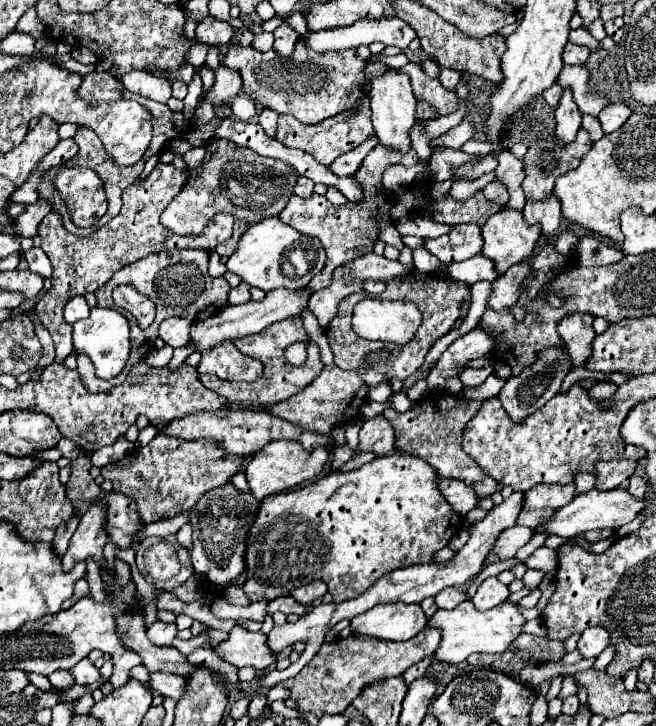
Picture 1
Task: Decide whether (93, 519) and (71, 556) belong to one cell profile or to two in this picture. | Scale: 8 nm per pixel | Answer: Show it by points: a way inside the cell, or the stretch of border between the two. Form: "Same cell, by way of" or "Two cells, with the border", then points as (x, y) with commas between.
Same cell, by way of (82, 546)

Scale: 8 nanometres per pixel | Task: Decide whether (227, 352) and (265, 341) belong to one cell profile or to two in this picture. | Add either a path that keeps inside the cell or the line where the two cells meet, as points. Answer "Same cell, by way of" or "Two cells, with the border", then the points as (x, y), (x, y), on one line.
Two cells, with the border (235, 342), (237, 349), (263, 363), (263, 374), (255, 382)

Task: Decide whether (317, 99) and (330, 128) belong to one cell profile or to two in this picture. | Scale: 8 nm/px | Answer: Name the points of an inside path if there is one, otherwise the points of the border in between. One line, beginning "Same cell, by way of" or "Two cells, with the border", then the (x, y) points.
Two cells, with the border (279, 114), (293, 115), (293, 117), (307, 125), (316, 125), (326, 118), (330, 119), (342, 112)

